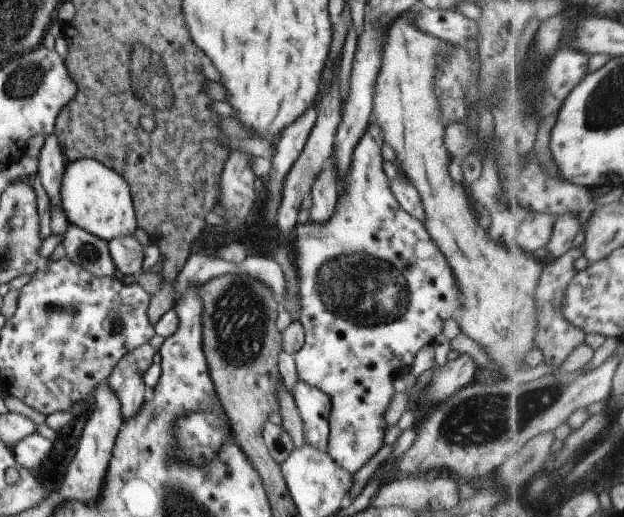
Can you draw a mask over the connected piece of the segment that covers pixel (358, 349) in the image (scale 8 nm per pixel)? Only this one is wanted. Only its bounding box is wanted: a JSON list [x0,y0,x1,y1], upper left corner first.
[292,121,462,475]

